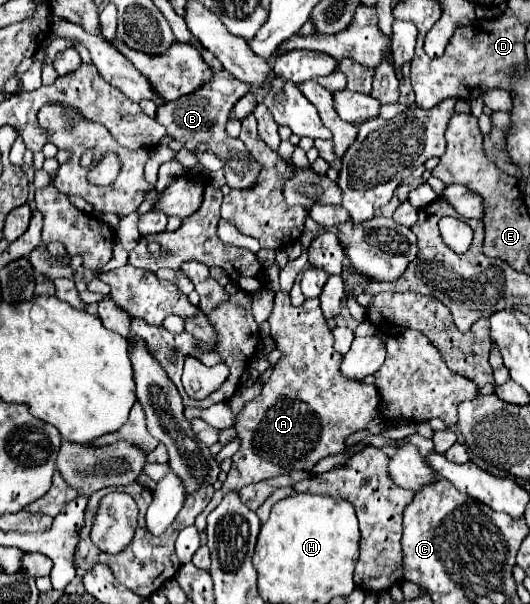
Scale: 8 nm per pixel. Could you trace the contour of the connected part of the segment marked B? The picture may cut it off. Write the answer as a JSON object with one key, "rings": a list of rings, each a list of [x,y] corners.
{"rings":[[[222,69],[222,71],[216,71],[212,81],[206,83],[204,87],[200,87],[198,93],[190,93],[188,97],[180,97],[176,101],[162,105],[156,115],[156,121],[166,127],[168,135],[172,139],[184,143],[184,147],[188,151],[194,151],[194,153],[210,151],[210,153],[218,155],[226,163],[224,165],[226,183],[232,189],[252,189],[258,183],[258,175],[262,171],[262,165],[256,163],[256,159],[248,153],[246,145],[240,139],[230,139],[226,135],[228,113],[234,107],[234,103],[248,91],[250,91],[248,85],[244,85],[242,81],[236,81],[230,73],[224,73],[224,69]]]}

